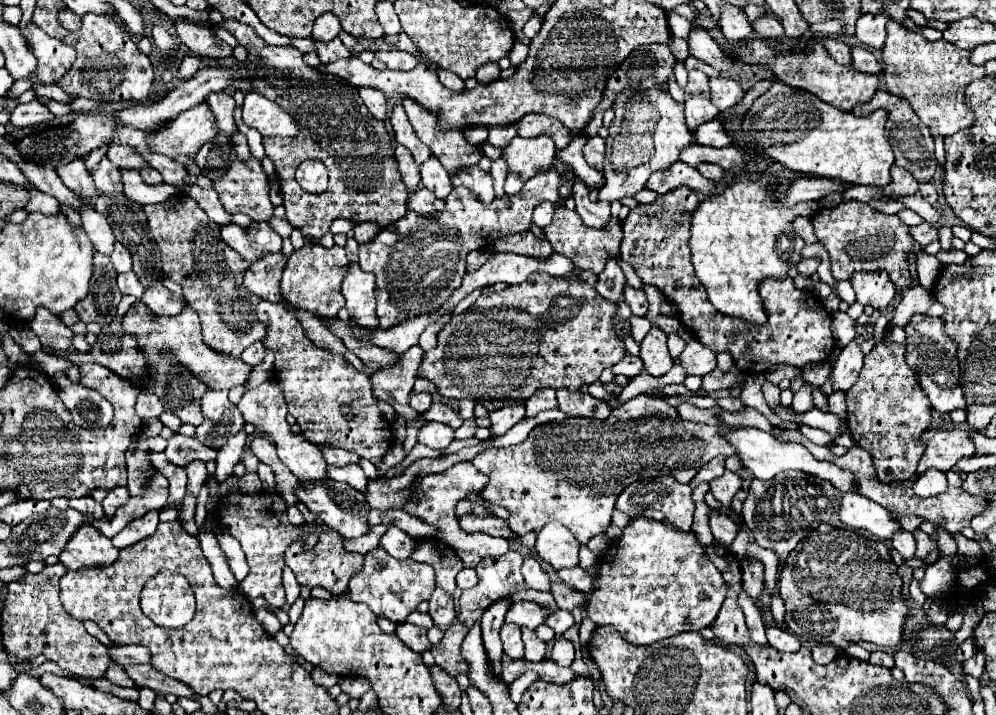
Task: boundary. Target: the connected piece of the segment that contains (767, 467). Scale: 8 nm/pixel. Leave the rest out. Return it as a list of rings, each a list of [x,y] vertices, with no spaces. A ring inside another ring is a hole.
[[[715,417],[717,419],[717,429],[719,429],[719,435],[735,449],[737,457],[741,459],[741,465],[745,469],[749,469],[757,479],[773,479],[777,473],[781,471],[787,471],[787,469],[795,469],[795,471],[803,471],[803,473],[809,473],[809,475],[817,475],[819,479],[827,479],[831,481],[837,489],[841,491],[851,491],[853,487],[853,475],[849,471],[843,471],[839,469],[837,465],[829,463],[829,461],[817,461],[803,445],[799,443],[783,443],[783,441],[777,441],[775,437],[771,437],[769,433],[765,431],[759,431],[755,427],[729,427],[723,423],[721,417]]]

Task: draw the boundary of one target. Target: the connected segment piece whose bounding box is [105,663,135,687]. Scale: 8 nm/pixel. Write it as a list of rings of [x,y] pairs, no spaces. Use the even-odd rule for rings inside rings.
[[[111,665],[109,671],[105,671],[105,679],[109,679],[113,685],[121,685],[121,687],[135,687],[135,683],[131,683],[129,675],[123,671],[121,665]]]

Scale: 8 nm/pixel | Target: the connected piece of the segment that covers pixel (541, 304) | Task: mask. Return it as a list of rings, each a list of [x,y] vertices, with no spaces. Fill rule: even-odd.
[[[531,273],[523,283],[519,285],[509,285],[507,289],[503,289],[501,293],[489,295],[485,299],[479,299],[481,303],[475,303],[473,309],[467,309],[459,315],[455,315],[439,333],[439,345],[433,351],[425,353],[425,359],[419,367],[419,371],[423,371],[423,375],[419,377],[427,377],[431,379],[437,387],[439,393],[443,397],[449,399],[473,399],[473,401],[491,401],[491,399],[517,399],[517,401],[525,401],[529,399],[535,389],[541,387],[551,387],[551,389],[559,389],[559,387],[567,387],[571,391],[577,391],[583,383],[593,383],[595,379],[599,379],[601,371],[605,367],[613,367],[615,363],[619,363],[625,357],[625,347],[623,347],[623,339],[617,335],[617,325],[615,325],[615,315],[617,315],[617,305],[607,301],[605,297],[601,297],[593,287],[581,283],[575,275],[565,275],[563,277],[551,277],[551,275],[541,275],[541,273]]]

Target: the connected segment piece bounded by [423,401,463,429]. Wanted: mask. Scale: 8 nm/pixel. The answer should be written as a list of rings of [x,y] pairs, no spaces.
[[[441,401],[431,403],[429,411],[423,413],[423,419],[425,421],[441,421],[441,423],[447,423],[449,427],[453,427],[453,429],[463,423],[463,419],[457,415],[457,411],[451,405],[441,403]]]

